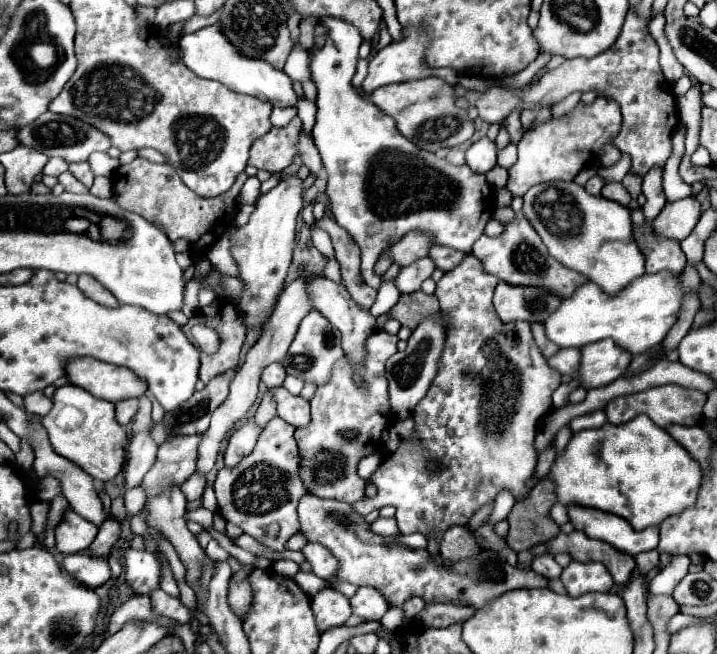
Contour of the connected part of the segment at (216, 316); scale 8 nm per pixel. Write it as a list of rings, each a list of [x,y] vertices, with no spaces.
[[[216,300],[214,304],[206,306],[200,316],[190,318],[190,328],[194,324],[204,324],[220,332],[220,348],[214,354],[200,354],[200,380],[208,384],[212,378],[228,370],[236,370],[240,348],[246,336],[246,328],[240,322],[236,310],[228,302]]]

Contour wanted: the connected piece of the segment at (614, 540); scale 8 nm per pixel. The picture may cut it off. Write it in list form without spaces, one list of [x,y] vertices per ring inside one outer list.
[[[570,506],[570,522],[576,530],[588,534],[590,538],[604,540],[616,550],[626,552],[630,556],[650,552],[658,546],[658,526],[650,526],[648,530],[636,532],[630,522],[616,514]]]

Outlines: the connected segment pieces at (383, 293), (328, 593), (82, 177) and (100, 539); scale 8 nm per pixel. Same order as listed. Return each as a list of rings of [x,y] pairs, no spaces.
[[[390,280],[390,282],[382,282],[382,286],[380,286],[380,290],[378,290],[378,296],[376,296],[376,302],[374,302],[374,306],[370,308],[370,314],[380,316],[380,314],[388,312],[388,310],[398,302],[398,298],[400,298],[400,292],[396,290],[394,282],[392,282],[392,280]]]
[[[324,588],[312,598],[312,610],[318,620],[318,630],[326,632],[334,626],[344,626],[352,616],[350,600],[334,588]]]
[[[76,162],[76,164],[70,164],[70,172],[86,186],[92,186],[92,180],[94,180],[94,174],[88,166],[88,162]]]
[[[106,520],[106,522],[100,526],[100,532],[98,532],[96,540],[90,544],[92,556],[98,556],[98,558],[102,558],[102,560],[108,560],[110,550],[114,548],[118,536],[120,536],[120,524],[114,522],[114,520]]]

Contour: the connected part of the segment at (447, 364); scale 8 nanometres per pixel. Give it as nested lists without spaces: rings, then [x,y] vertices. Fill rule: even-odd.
[[[466,254],[464,260],[450,272],[446,272],[436,284],[436,298],[444,316],[446,340],[438,360],[436,378],[428,394],[414,408],[414,434],[416,438],[400,438],[398,448],[378,466],[372,474],[372,482],[378,488],[376,498],[354,504],[358,514],[368,514],[382,506],[396,506],[396,520],[400,534],[422,532],[438,542],[442,534],[454,524],[468,524],[470,518],[486,504],[492,504],[496,494],[508,490],[518,502],[528,498],[528,480],[534,478],[538,452],[534,448],[536,430],[542,418],[552,410],[552,392],[562,382],[558,370],[548,366],[546,358],[534,344],[530,322],[504,324],[494,306],[492,294],[498,278],[484,272],[481,262],[474,254]],[[426,462],[438,462],[438,470],[430,476],[430,484],[422,484],[422,470]]]

